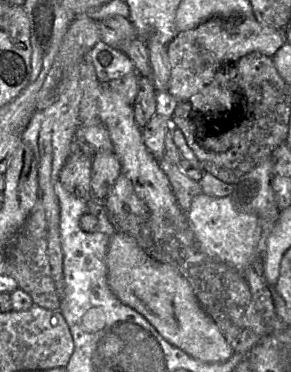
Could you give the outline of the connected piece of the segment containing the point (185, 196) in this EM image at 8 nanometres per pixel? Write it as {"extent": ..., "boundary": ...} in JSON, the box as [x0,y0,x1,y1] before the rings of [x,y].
{"extent":[158,156,202,214],"boundary":[[[164,156],[158,161],[169,180],[178,205],[185,214],[185,212],[190,208],[192,198],[196,195],[202,194],[199,181],[194,181],[187,177],[182,172],[180,165],[166,161]]]}

